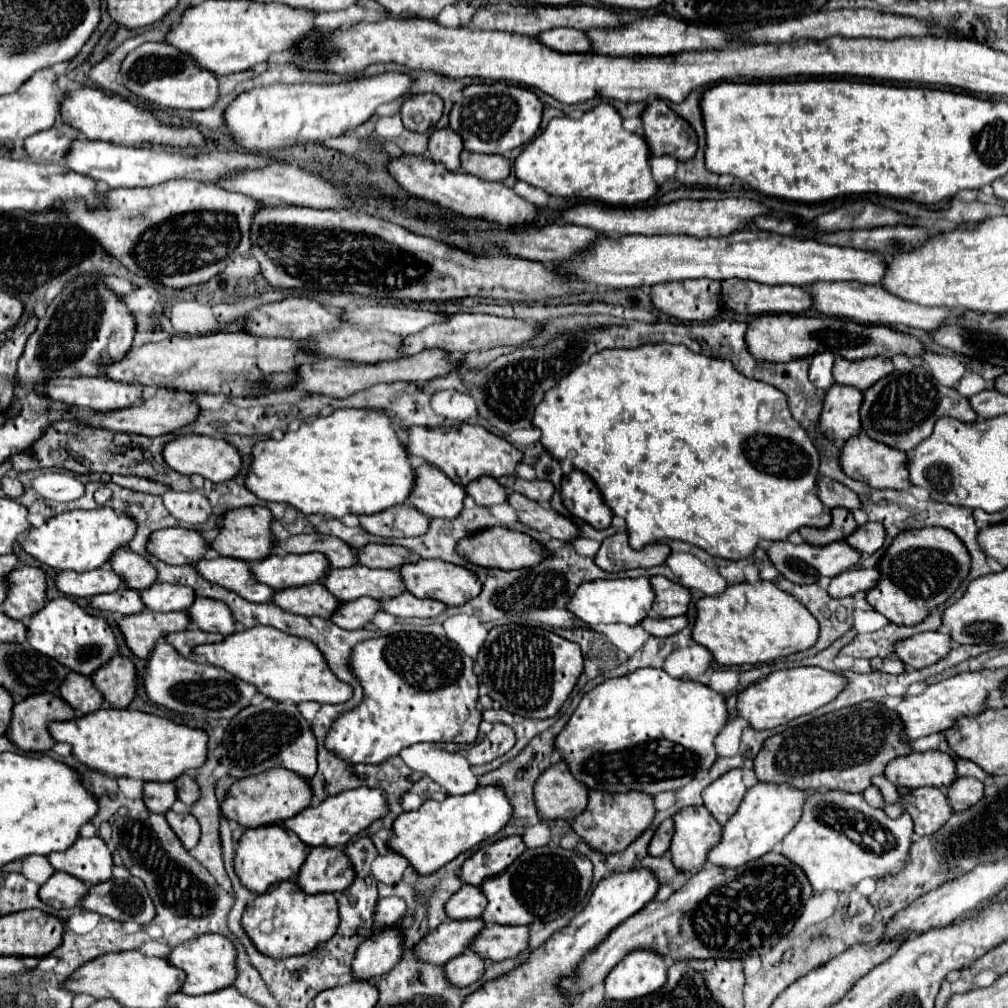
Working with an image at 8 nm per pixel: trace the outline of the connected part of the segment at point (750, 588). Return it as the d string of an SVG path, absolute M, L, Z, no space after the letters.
M772 581L730 585L722 595L702 597L698 603L698 619L692 631L696 643L710 649L720 665L766 663L810 649L818 641L818 621L790 593L782 593Z

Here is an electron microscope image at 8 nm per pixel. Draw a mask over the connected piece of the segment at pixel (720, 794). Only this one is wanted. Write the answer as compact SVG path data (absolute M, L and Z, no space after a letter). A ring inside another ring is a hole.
M732 769L714 783L710 783L702 791L702 799L704 799L704 807L712 813L712 817L718 819L720 825L726 825L726 821L736 813L744 793L746 787L742 783L742 771Z

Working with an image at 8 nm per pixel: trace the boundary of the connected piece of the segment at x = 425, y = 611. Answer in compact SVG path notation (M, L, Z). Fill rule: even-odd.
M406 591L390 601L384 601L382 611L388 611L396 617L438 617L446 611L446 603L436 599L418 599Z

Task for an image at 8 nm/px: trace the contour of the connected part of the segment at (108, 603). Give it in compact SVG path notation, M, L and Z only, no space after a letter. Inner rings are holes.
M118 589L116 593L106 593L106 595L96 595L92 599L92 607L102 609L102 611L112 611L112 613L122 613L122 615L136 615L144 611L144 601L136 589Z

